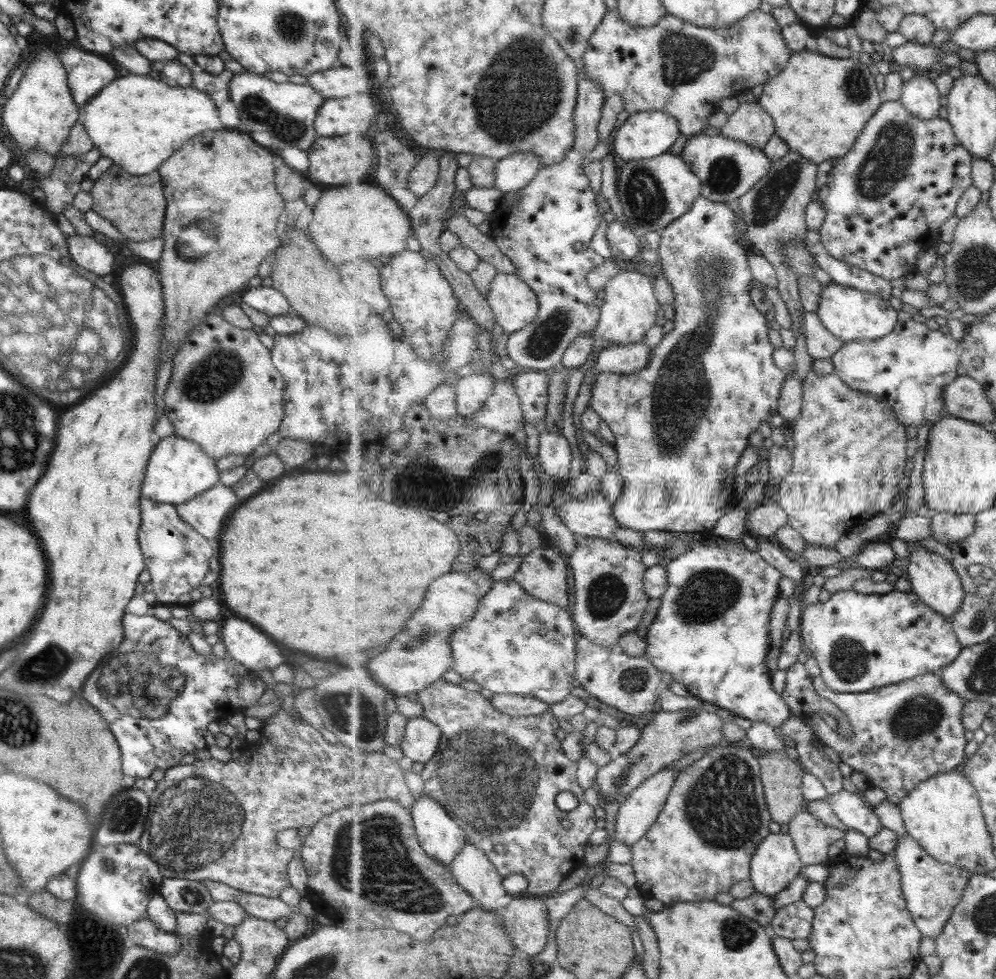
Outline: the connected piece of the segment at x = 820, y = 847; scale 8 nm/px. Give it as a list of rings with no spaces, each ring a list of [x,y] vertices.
[[[806,809],[788,824],[788,833],[792,835],[805,866],[829,862],[831,844],[846,838],[845,831],[829,824],[827,820],[817,818]]]

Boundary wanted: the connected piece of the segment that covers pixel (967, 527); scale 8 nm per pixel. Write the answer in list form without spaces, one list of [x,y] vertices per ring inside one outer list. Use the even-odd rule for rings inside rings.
[[[941,514],[931,519],[932,538],[951,544],[961,541],[975,533],[976,516],[972,514]]]

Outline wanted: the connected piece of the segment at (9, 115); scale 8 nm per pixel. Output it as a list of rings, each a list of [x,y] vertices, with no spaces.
[[[38,45],[39,53],[27,65],[17,83],[17,88],[3,104],[2,122],[9,133],[9,145],[16,156],[28,150],[42,150],[52,157],[58,155],[73,123],[79,120],[79,112],[70,97],[65,71],[53,48]]]

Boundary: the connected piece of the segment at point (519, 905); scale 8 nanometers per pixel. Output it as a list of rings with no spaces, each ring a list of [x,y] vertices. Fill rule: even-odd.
[[[514,898],[502,915],[505,931],[525,956],[538,955],[548,945],[550,912],[544,898]]]

